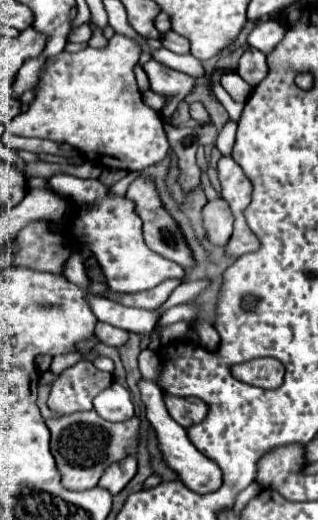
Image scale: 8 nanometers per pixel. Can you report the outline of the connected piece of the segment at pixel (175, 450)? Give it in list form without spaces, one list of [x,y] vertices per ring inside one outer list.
[[[141,380],[139,388],[141,388],[141,396],[143,396],[143,402],[145,402],[146,406],[146,417],[149,418],[149,422],[151,422],[152,427],[155,428],[155,432],[157,432],[159,446],[161,446],[161,450],[163,450],[163,454],[165,454],[165,462],[179,474],[181,482],[183,482],[189,490],[193,490],[193,492],[197,492],[197,494],[211,494],[211,492],[219,490],[219,486],[223,484],[221,468],[219,468],[211,458],[203,456],[203,454],[191,444],[191,440],[187,438],[187,430],[185,430],[183,426],[179,426],[175,420],[171,420],[171,416],[169,412],[167,412],[165,404],[163,404],[163,398],[161,398],[161,388],[159,388],[157,384],[147,382],[147,380]]]

